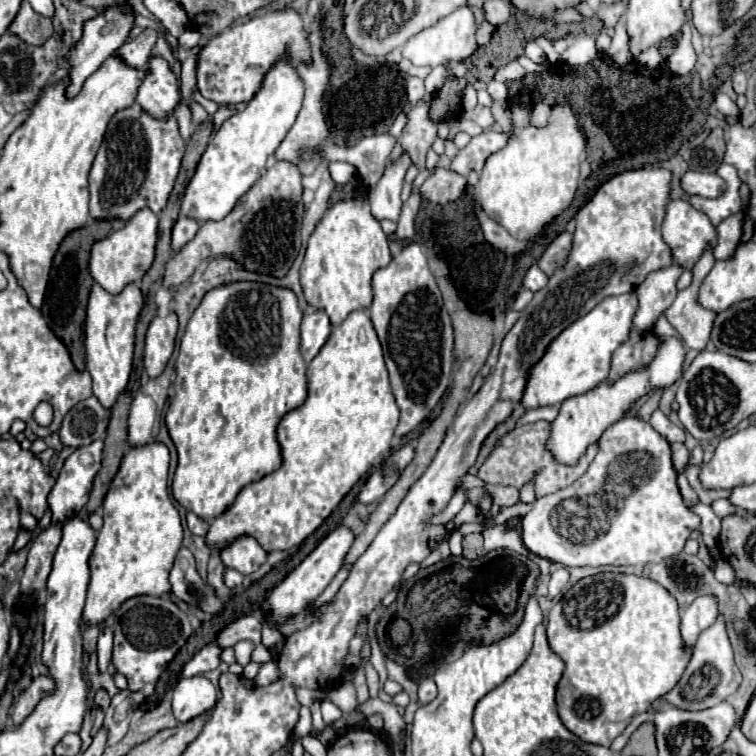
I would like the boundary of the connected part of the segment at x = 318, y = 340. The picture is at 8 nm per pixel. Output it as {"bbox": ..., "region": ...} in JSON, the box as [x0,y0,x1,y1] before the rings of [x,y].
{"bbox":[300,309,330,363],"region":[[[308,309],[302,319],[302,343],[300,343],[300,351],[306,363],[310,363],[318,355],[328,337],[330,337],[328,315],[324,311]]]}

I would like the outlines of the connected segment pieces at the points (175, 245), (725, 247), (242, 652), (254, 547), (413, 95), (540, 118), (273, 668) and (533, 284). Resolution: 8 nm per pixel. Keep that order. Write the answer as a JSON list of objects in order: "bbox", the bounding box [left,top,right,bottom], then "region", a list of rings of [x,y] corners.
[{"bbox":[172,217,200,251],"region":[[[178,217],[174,229],[172,229],[172,249],[178,251],[182,249],[190,239],[194,239],[194,235],[198,233],[200,223],[194,221],[192,217]]]},{"bbox":[714,211,744,261],"region":[[[742,211],[726,217],[726,221],[722,221],[722,225],[718,225],[718,245],[714,249],[714,259],[718,259],[718,261],[730,259],[734,255],[736,247],[740,245],[742,231],[744,231],[744,213]]]},{"bbox":[234,641,256,667],"region":[[[240,641],[240,643],[234,645],[236,659],[238,659],[238,663],[240,663],[242,667],[250,663],[250,659],[252,659],[252,651],[254,651],[254,649],[256,649],[256,645],[254,645],[252,641]]]},{"bbox":[220,537,268,575],"region":[[[242,537],[242,539],[234,541],[230,547],[222,549],[220,557],[222,557],[226,567],[236,569],[242,575],[250,575],[250,573],[258,571],[266,563],[268,553],[258,545],[256,539]]]},{"bbox":[405,77,428,104],"region":[[[410,77],[410,79],[406,80],[405,88],[407,99],[412,104],[417,103],[424,97],[428,97],[428,93],[424,91],[422,79],[418,79],[418,77]]]},{"bbox":[530,99,550,127],"region":[[[538,99],[538,103],[536,103],[534,109],[532,109],[530,125],[534,125],[534,127],[546,127],[546,125],[548,125],[548,115],[550,115],[548,103],[546,103],[544,99]]]},{"bbox":[258,659,282,685],"region":[[[274,659],[274,661],[266,663],[266,665],[262,665],[258,675],[260,675],[258,679],[260,679],[260,683],[262,683],[262,685],[268,685],[268,683],[272,683],[272,681],[282,679],[282,671],[280,671],[280,667],[278,667],[278,661]]]},{"bbox":[522,265,548,291],"region":[[[532,265],[524,277],[522,287],[530,289],[530,291],[540,291],[542,287],[546,287],[546,283],[548,283],[548,275],[542,273],[542,269],[538,269],[538,265]]]}]

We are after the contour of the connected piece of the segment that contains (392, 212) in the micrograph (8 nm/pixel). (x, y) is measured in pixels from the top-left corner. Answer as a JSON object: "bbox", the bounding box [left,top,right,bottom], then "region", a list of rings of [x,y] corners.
{"bbox":[370,153,410,221],"region":[[[406,153],[398,161],[386,163],[386,171],[382,179],[376,183],[376,187],[370,193],[370,207],[376,221],[382,221],[382,219],[398,221],[402,213],[400,191],[402,191],[404,173],[408,167],[410,167],[410,157]]]}

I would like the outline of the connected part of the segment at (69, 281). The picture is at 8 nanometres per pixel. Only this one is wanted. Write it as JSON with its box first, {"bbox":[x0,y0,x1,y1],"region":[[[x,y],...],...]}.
{"bbox":[40,221,110,371],"region":[[[90,221],[86,227],[72,231],[62,241],[62,245],[54,257],[54,263],[52,263],[48,293],[46,293],[44,305],[40,309],[48,327],[68,347],[72,363],[78,371],[84,371],[84,317],[86,317],[88,293],[94,283],[90,277],[90,271],[88,271],[90,249],[92,249],[94,241],[102,241],[102,237],[106,237],[108,233],[110,233],[108,221]]]}

